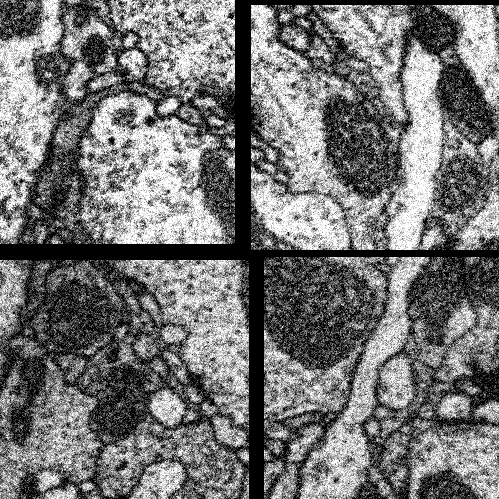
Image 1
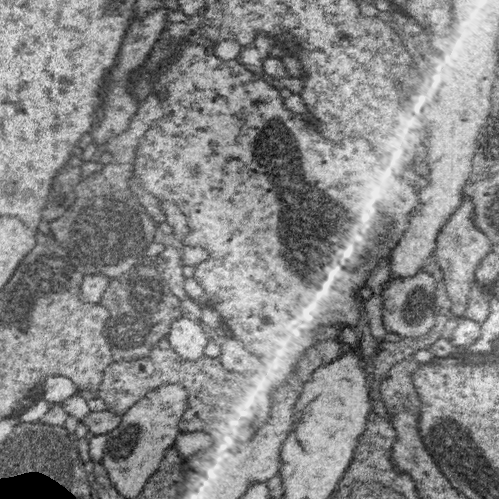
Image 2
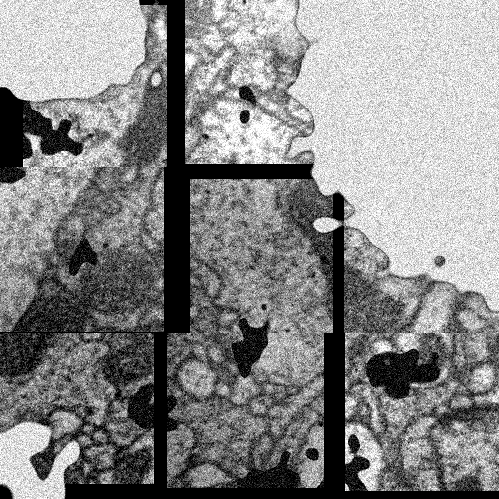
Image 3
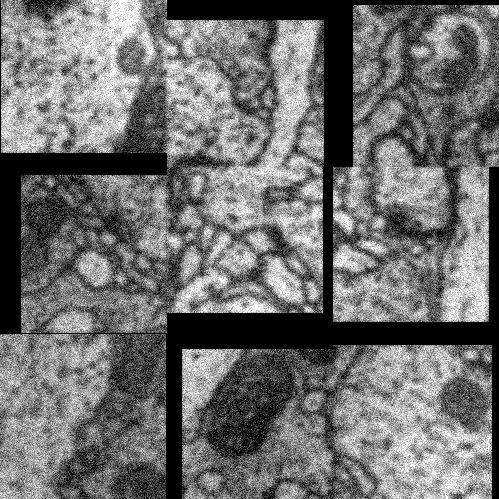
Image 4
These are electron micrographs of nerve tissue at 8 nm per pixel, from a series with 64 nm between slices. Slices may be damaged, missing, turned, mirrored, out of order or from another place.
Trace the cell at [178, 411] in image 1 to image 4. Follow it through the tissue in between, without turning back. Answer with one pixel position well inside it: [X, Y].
[97, 271]

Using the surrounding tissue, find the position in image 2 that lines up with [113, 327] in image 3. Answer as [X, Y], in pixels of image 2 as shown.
[100, 280]

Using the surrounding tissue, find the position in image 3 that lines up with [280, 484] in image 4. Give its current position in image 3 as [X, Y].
[52, 413]

